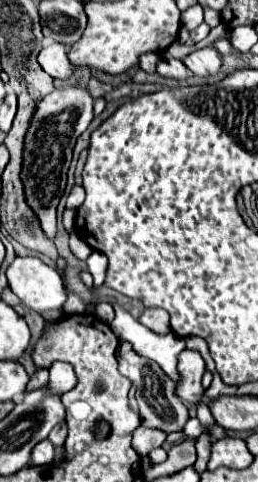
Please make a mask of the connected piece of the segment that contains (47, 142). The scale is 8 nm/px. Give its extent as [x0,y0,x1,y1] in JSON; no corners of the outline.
[20,83,94,239]

